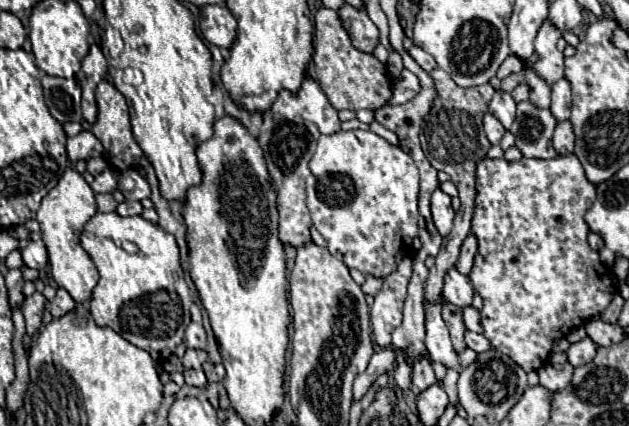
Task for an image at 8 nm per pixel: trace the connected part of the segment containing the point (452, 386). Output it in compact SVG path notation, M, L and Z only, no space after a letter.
M449 368L443 379L443 389L445 389L445 393L449 395L451 405L457 405L457 403L459 403L457 391L458 377L459 373L456 370Z

